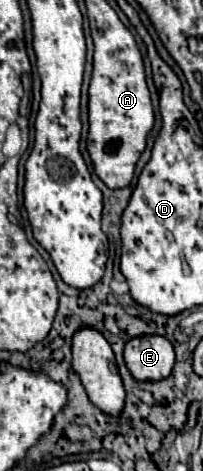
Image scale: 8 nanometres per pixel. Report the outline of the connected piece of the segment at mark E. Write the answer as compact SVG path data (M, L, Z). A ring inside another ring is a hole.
M141 335L127 341L125 363L137 381L159 381L171 375L175 351L161 335Z

